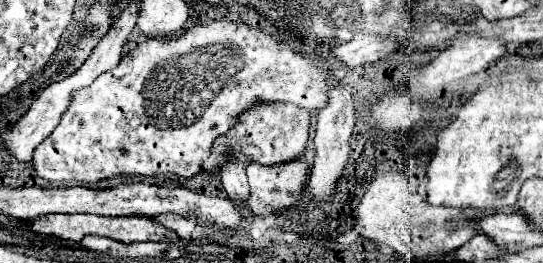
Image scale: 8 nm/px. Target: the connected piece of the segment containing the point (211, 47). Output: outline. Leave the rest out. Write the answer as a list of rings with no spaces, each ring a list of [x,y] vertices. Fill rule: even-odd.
[[[226,19],[208,21],[208,23],[192,27],[190,31],[180,35],[178,39],[148,39],[146,43],[138,45],[128,55],[124,55],[122,61],[114,69],[102,73],[90,87],[84,87],[84,89],[76,91],[76,95],[72,95],[72,107],[68,107],[68,111],[60,119],[58,127],[36,147],[32,163],[34,163],[36,173],[42,179],[54,181],[54,183],[72,181],[72,183],[78,183],[78,185],[96,185],[100,179],[118,177],[118,175],[126,175],[126,177],[130,177],[130,175],[142,175],[142,177],[154,177],[154,175],[192,177],[192,175],[200,173],[202,161],[210,155],[212,143],[220,135],[228,133],[240,121],[240,117],[246,111],[250,111],[254,105],[260,105],[260,103],[294,103],[298,107],[304,107],[304,109],[312,111],[312,109],[324,107],[326,91],[328,91],[328,87],[326,87],[326,71],[318,63],[314,63],[310,57],[306,57],[306,55],[298,53],[296,49],[292,49],[288,43],[276,41],[272,35],[268,35],[268,33],[264,33],[260,29],[248,27],[244,23],[232,23],[232,21],[226,21]]]

